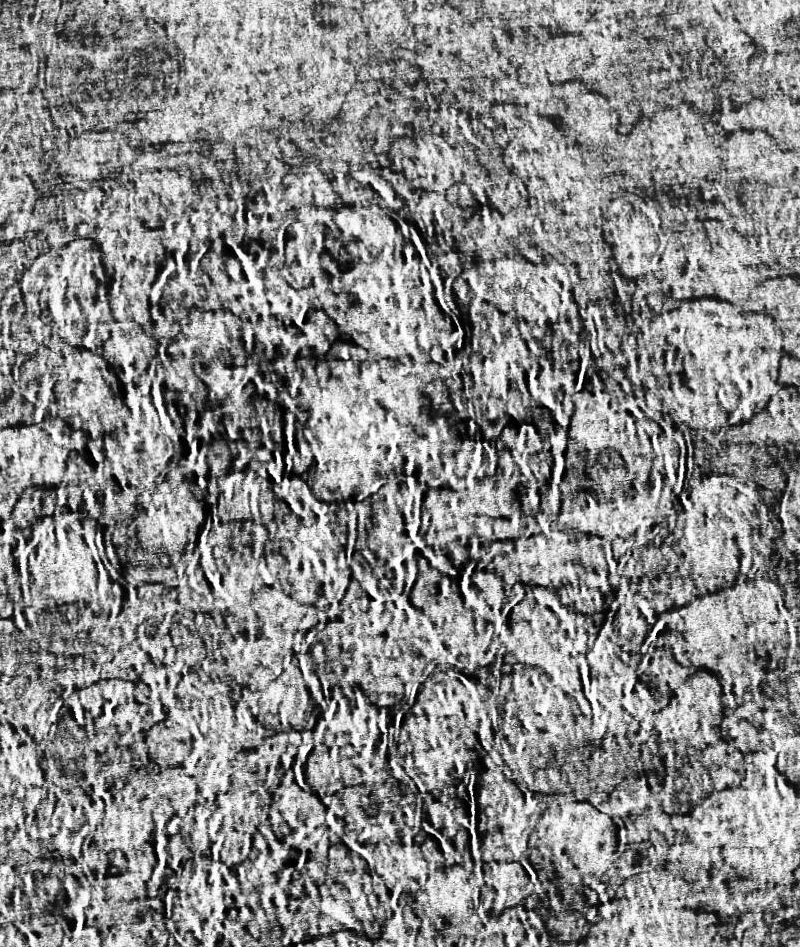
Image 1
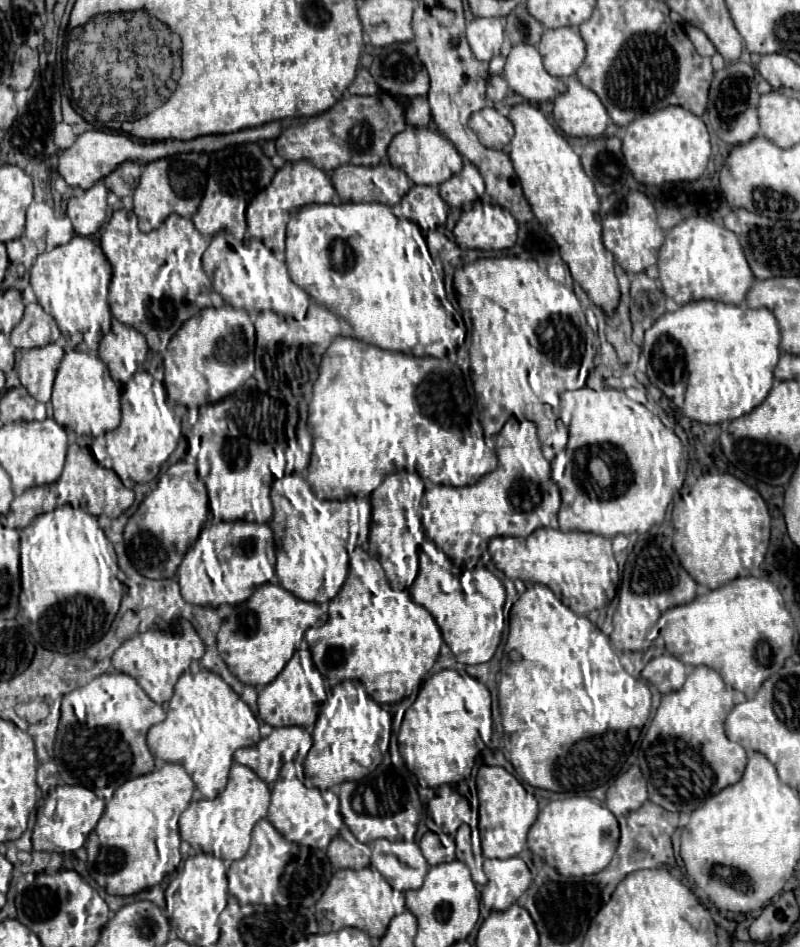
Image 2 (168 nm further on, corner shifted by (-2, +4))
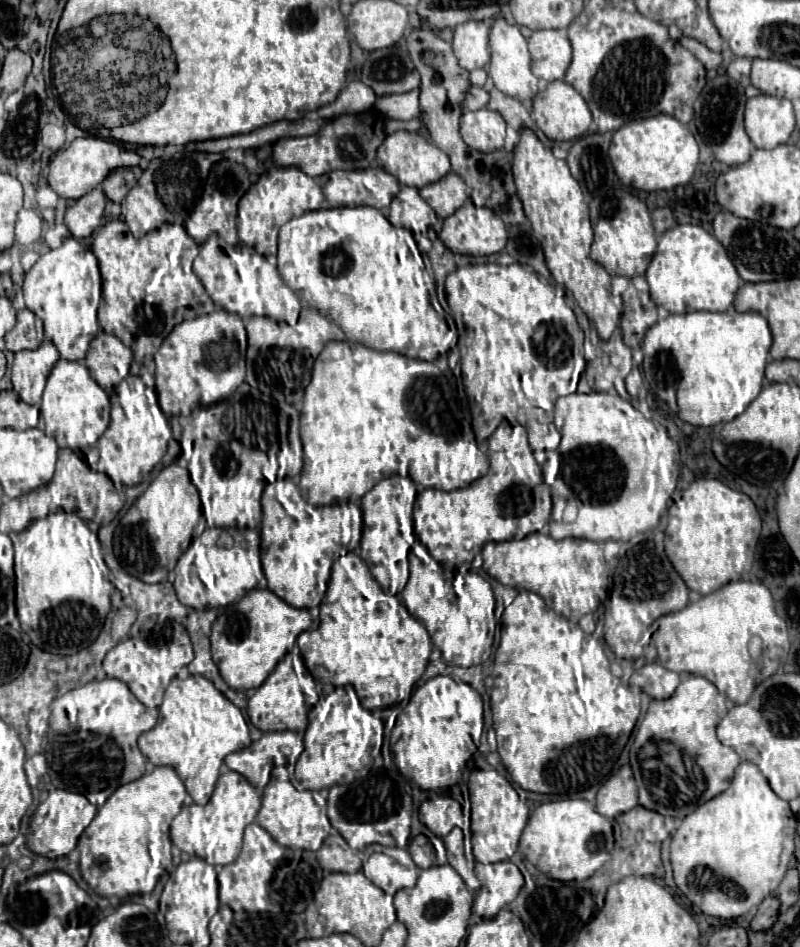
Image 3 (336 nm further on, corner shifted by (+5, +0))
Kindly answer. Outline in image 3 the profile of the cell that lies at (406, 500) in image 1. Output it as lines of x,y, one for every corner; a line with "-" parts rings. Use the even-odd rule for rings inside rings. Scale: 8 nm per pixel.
400,452
398,471
380,481
372,491
362,497
364,527
360,541
360,557
366,561
380,587
390,595
398,595
408,583
408,555
416,541
412,516
417,485
410,479
409,466
408,453

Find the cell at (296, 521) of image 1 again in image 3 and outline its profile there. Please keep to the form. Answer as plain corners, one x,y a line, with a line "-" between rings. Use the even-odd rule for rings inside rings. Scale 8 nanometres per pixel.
280,479
264,489
262,495
262,569
268,579
268,589
292,607
318,607
326,595
332,563
341,551
356,549
362,536
362,511
354,503
360,499
340,499
342,505
310,505
290,479

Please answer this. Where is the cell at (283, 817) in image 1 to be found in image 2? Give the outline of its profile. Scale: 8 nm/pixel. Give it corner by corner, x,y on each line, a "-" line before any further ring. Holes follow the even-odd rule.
291,761
283,765
279,779
275,781
275,787
271,791
271,805
267,819
287,841
325,849
344,826
339,798
331,790
322,792
315,787
313,789
305,787
304,777
302,763

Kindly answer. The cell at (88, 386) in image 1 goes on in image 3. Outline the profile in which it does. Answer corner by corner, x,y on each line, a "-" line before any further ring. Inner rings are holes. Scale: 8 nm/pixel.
58,359
54,369
48,375
48,383
44,389
42,405
40,405
40,415
46,423
46,435
54,437
60,447
70,447
72,451
84,451
92,447
100,435
108,429
110,425
110,401
106,391
90,377
88,367
82,361
68,361
68,359

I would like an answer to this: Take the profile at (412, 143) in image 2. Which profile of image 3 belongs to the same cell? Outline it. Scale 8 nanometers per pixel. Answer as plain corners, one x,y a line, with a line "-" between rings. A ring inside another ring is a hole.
396,131
388,135
384,143
378,147
376,161
384,171
390,171
390,175
394,175
400,181
400,185
408,185
416,189
422,189
442,179
450,171
448,155
440,147
436,147
432,141
424,139
420,133
410,133
410,131

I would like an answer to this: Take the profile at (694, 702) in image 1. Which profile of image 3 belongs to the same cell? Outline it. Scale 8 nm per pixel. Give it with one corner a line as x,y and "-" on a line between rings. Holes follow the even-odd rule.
688,675
672,697
650,703
630,751
630,767
642,807
660,815
684,819
702,803
730,787
740,757
716,737
720,721
716,713
716,695
718,689
708,679

